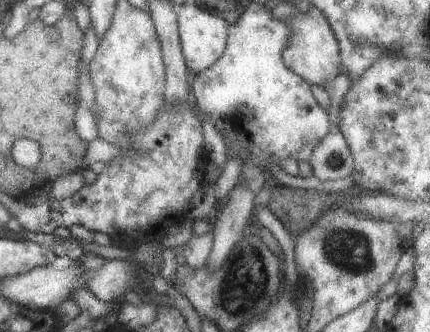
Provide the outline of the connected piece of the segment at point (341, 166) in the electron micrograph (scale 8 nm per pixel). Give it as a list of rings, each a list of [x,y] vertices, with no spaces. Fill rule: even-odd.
[[[332,130],[310,152],[307,158],[312,175],[319,181],[348,177],[354,166],[344,136]]]

